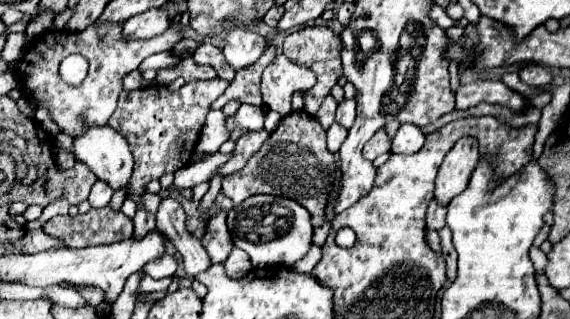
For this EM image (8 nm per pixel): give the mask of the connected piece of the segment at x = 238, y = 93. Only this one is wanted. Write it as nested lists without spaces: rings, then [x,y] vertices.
[[[268,39],[264,53],[256,63],[252,63],[246,69],[236,71],[236,79],[228,85],[228,89],[214,101],[212,109],[222,109],[230,99],[236,99],[240,103],[250,103],[250,105],[264,105],[262,95],[260,95],[260,73],[266,69],[266,65],[276,57],[276,45]]]

